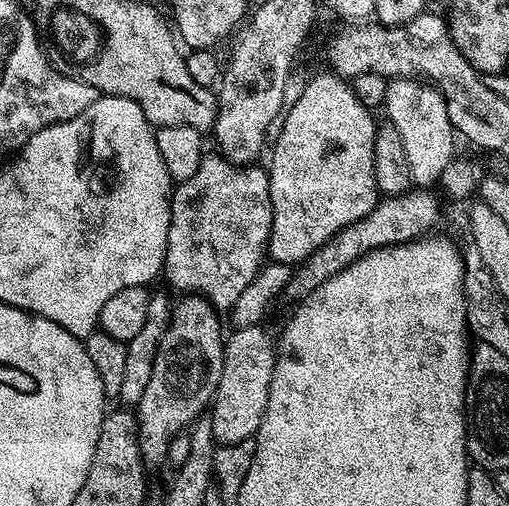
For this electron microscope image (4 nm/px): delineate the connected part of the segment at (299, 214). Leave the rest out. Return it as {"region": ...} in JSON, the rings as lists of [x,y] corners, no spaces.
{"region":[[[328,74],[315,76],[302,89],[301,96],[288,104],[277,144],[273,147],[273,160],[267,163],[273,206],[267,255],[275,263],[302,264],[345,226],[367,217],[379,200],[375,181],[375,137],[379,127],[373,124],[374,112],[361,104],[352,86],[342,76]]]}

